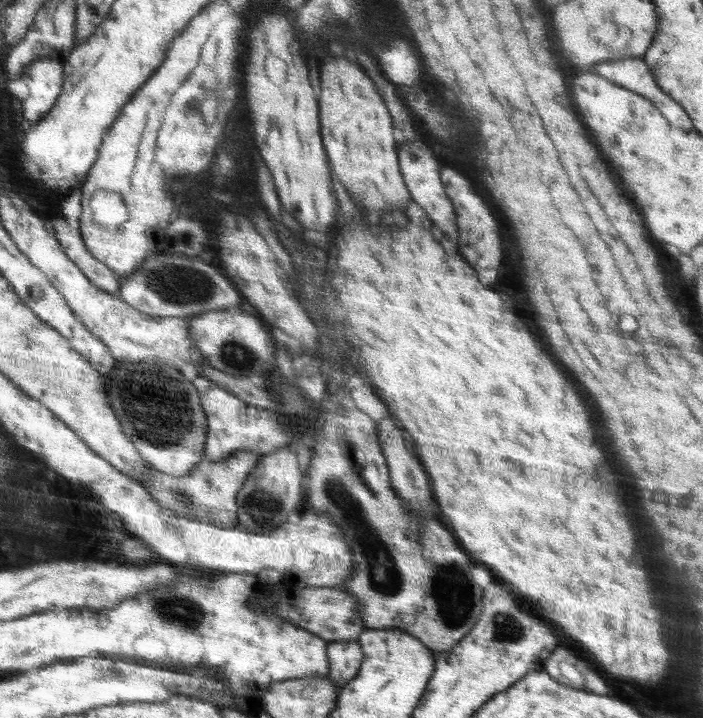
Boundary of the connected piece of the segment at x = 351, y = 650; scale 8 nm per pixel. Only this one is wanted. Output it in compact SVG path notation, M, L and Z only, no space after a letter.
M356 639L327 643L327 655L329 676L339 688L358 674L363 661L363 652Z

